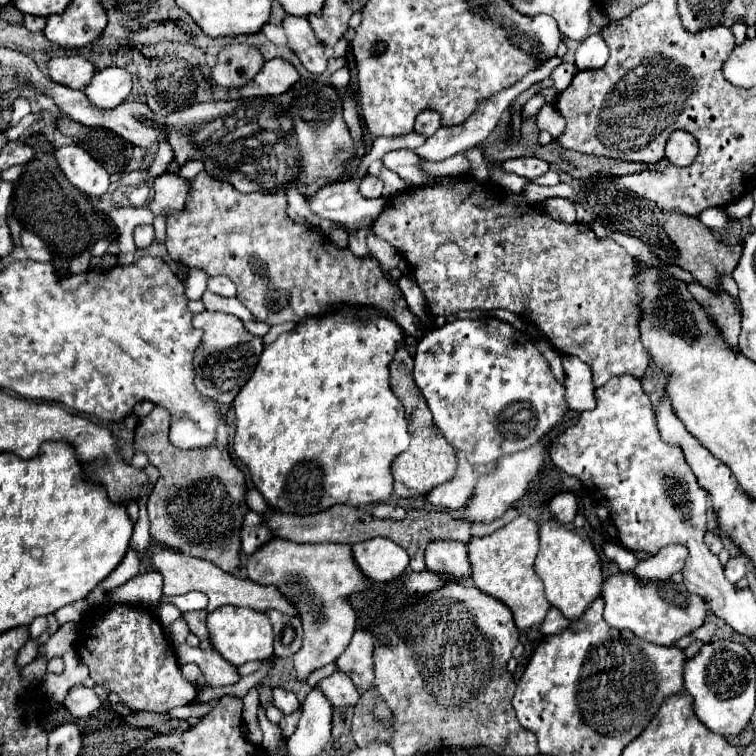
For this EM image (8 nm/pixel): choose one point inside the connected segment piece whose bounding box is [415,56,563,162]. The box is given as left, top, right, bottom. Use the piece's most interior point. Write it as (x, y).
(445, 142)

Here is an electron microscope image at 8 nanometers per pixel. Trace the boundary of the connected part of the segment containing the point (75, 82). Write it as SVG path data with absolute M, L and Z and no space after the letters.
M65 56L49 60L49 74L57 84L73 90L83 90L95 74L95 66L81 56Z

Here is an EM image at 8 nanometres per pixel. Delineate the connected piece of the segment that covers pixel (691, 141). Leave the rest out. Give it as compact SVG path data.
M675 130L669 140L667 140L667 148L665 148L665 158L677 166L677 168L685 168L691 162L695 162L699 154L697 148L697 140L693 138L693 134L685 132L685 130Z

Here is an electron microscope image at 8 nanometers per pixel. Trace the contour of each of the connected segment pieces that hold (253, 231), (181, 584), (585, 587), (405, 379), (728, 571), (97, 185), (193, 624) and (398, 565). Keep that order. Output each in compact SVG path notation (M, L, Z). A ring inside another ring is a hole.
M199 172L189 182L187 204L179 212L171 212L167 216L167 252L175 262L183 262L191 268L201 268L209 276L229 276L237 286L237 298L251 310L251 314L269 326L283 324L289 320L303 320L307 316L321 314L329 306L340 304L377 306L389 312L395 322L417 336L417 322L407 308L401 290L395 290L391 282L385 280L379 270L377 260L353 256L349 248L337 248L329 242L329 238L321 232L309 230L301 224L295 224L285 214L287 196L283 192L265 194L241 194L231 184L219 182L207 172Z
M163 546L153 548L151 554L149 554L149 560L151 560L153 568L165 580L165 584L163 584L163 594L165 596L181 596L181 594L187 594L191 590L203 592L209 598L207 612L213 612L215 608L225 606L225 604L233 604L233 606L247 606L247 608L263 610L263 612L275 608L275 610L279 610L283 614L289 614L289 616L295 616L295 618L299 616L299 612L295 612L295 606L277 588L261 586L261 584L255 584L251 580L237 578L237 576L233 576L229 572L223 572L219 566L211 564L209 560L191 558L187 554L181 554L181 552L175 552L173 548L163 548Z
M549 520L539 530L541 550L535 560L535 572L545 584L545 594L551 606L559 608L561 614L569 620L583 616L583 612L591 606L593 600L601 596L603 574L601 574L601 558L595 552L589 538L575 534L575 530L559 524L557 520Z
M399 346L391 364L389 364L389 378L391 378L391 390L395 396L403 402L405 406L405 418L409 422L409 434L411 434L411 444L409 450L405 450L393 464L393 478L397 484L407 486L413 494L423 496L431 488L451 480L451 476L457 470L457 458L455 458L455 448L443 440L443 434L439 428L435 428L431 410L427 408L427 402L423 400L423 394L419 392L415 380L413 380L413 356L405 346Z
M739 553L738 556L731 558L724 568L725 577L736 584L741 580L749 569L749 558L744 553Z
M61 146L55 160L67 180L89 198L101 198L109 188L107 170L79 146Z
M205 610L187 612L187 614L183 614L183 618L185 618L185 622L189 624L189 630L191 630L193 634L197 634L201 640L209 640L207 622L205 622L205 618L207 618L207 612L205 612Z
M371 538L351 546L353 560L369 582L391 582L409 568L409 556L387 538Z

